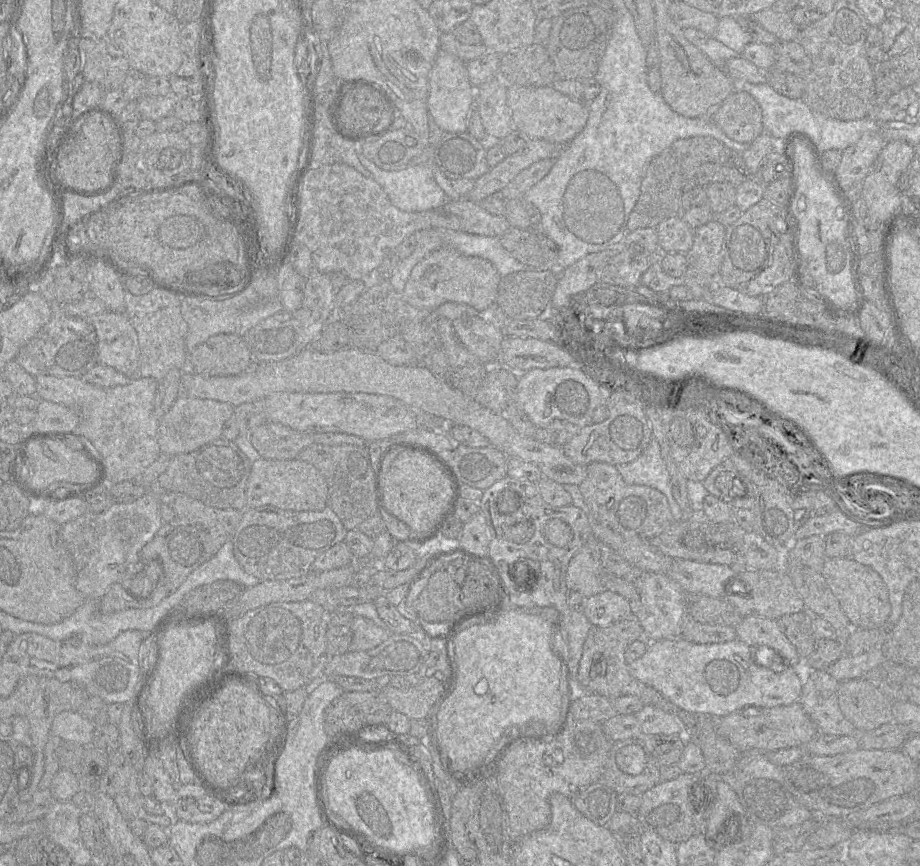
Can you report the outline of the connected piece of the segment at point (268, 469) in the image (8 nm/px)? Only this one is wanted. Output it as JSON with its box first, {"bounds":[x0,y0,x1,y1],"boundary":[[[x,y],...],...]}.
{"bounds":[246,457,328,511],"boundary":[[[299,457],[290,460],[260,458],[252,463],[246,488],[247,507],[272,505],[292,511],[316,511],[328,506],[328,487],[321,472]]]}

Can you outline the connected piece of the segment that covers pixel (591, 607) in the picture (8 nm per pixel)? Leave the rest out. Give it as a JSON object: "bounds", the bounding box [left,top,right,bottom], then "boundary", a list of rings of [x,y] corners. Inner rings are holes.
{"bounds":[584,590,634,627],"boundary":[[[609,590],[588,597],[584,614],[593,627],[608,627],[623,619],[634,617],[630,602]]]}

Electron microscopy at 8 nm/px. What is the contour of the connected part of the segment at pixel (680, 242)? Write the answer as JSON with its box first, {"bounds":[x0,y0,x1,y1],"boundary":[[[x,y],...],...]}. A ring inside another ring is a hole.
{"bounds":[655,215,694,254],"boundary":[[[681,215],[663,220],[655,230],[661,253],[686,254],[693,245],[694,229],[683,220]]]}

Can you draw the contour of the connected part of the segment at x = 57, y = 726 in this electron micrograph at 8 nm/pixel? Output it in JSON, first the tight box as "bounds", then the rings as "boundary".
{"bounds":[51,711,94,746],"boundary":[[[63,711],[52,722],[51,735],[62,741],[91,746],[94,729],[93,723],[79,712]]]}

